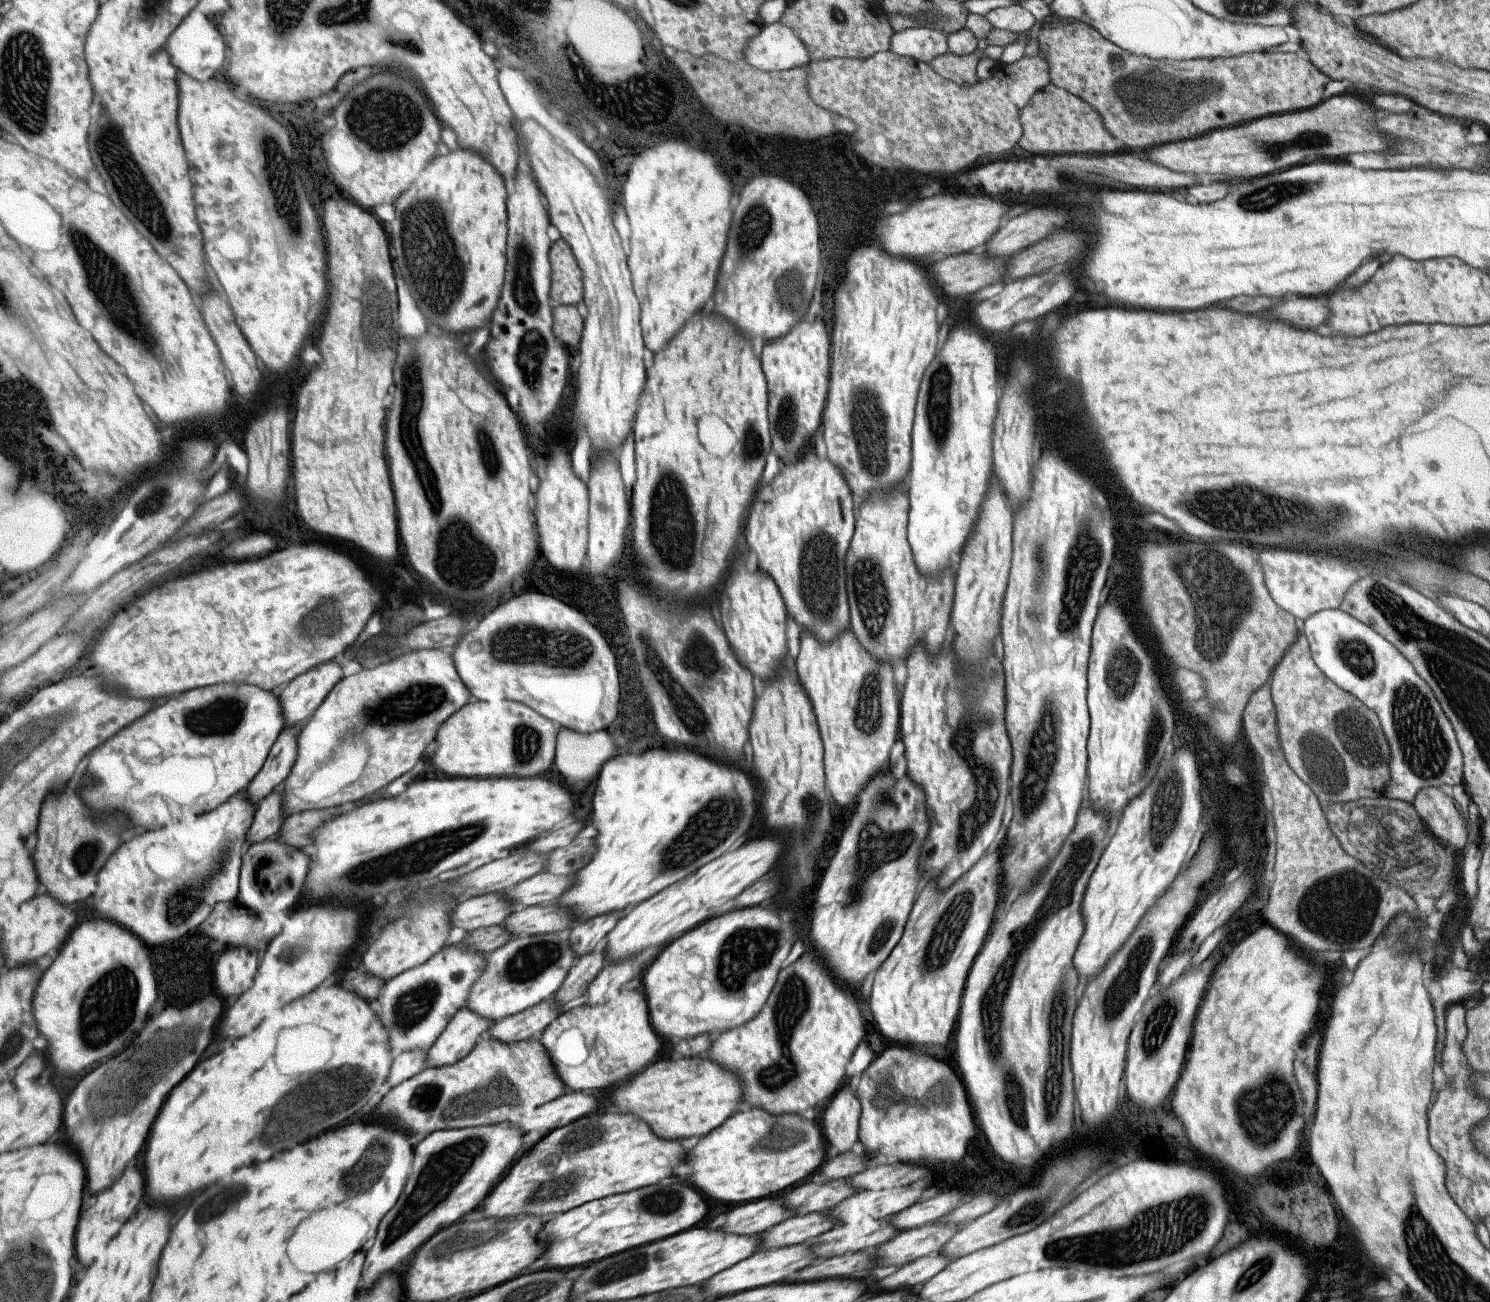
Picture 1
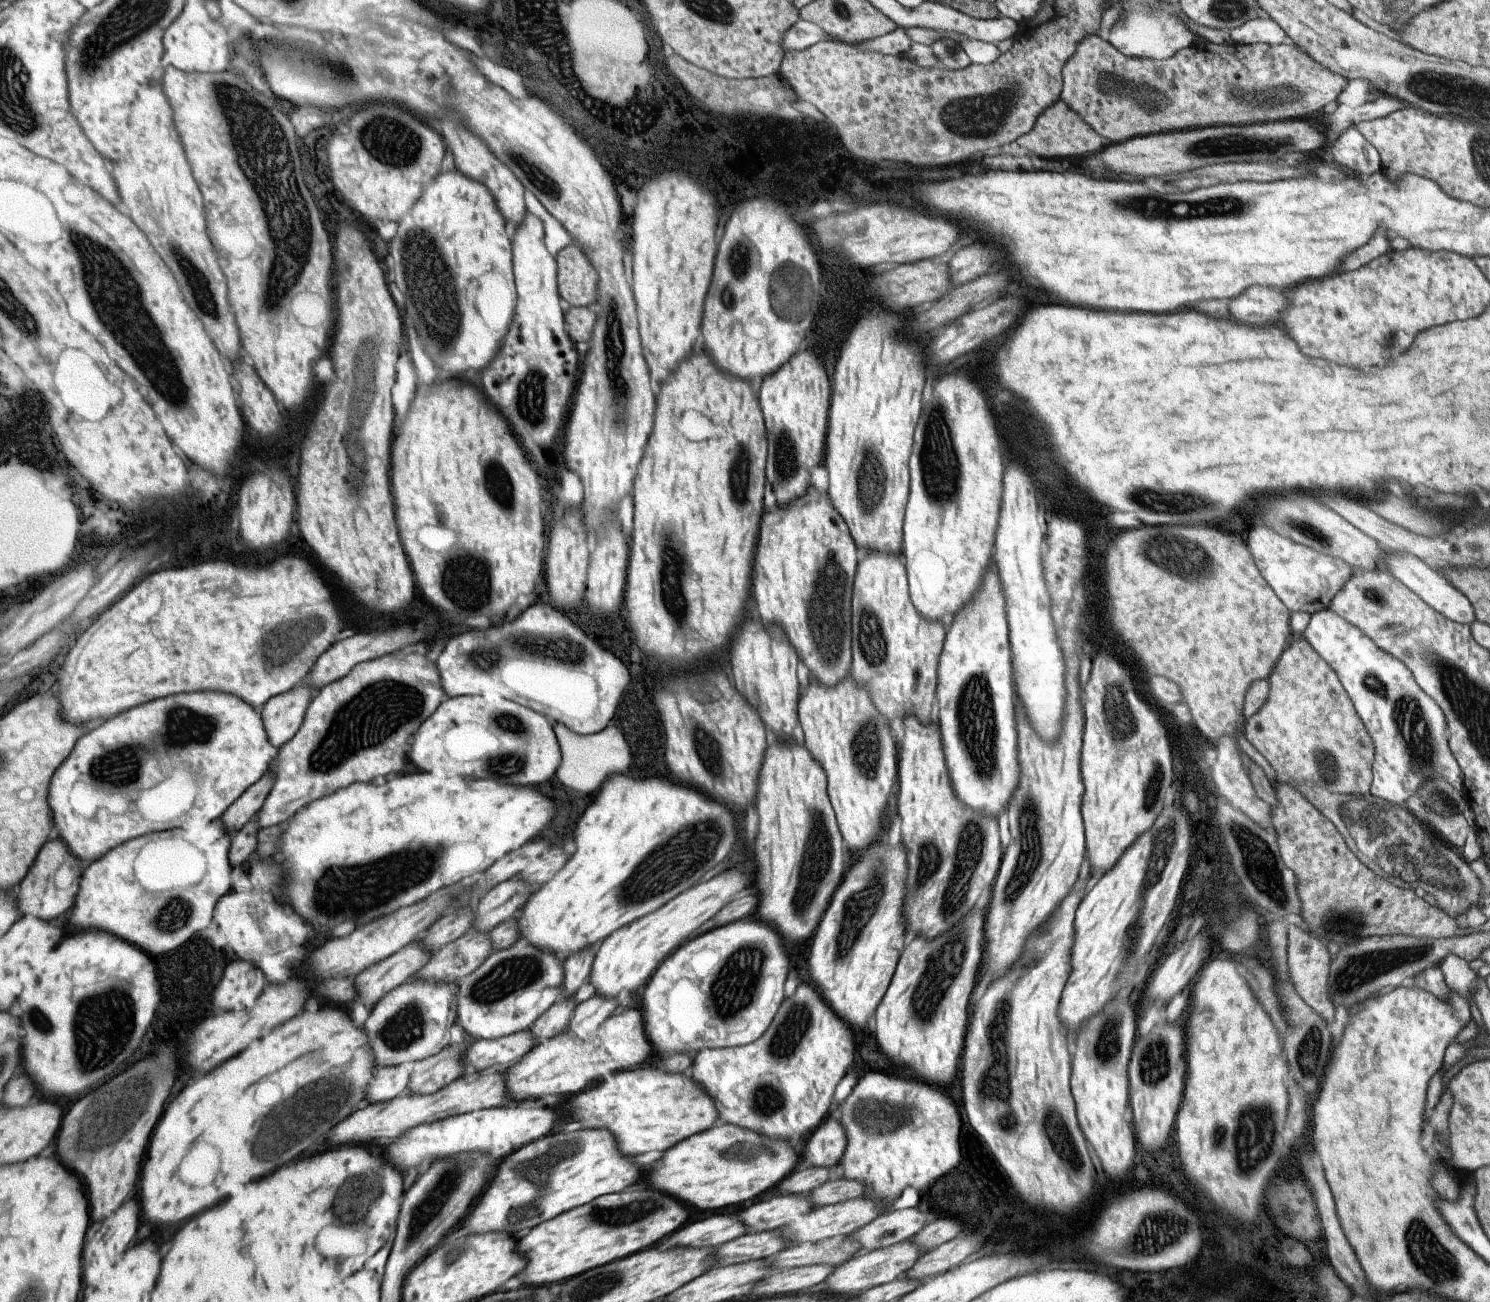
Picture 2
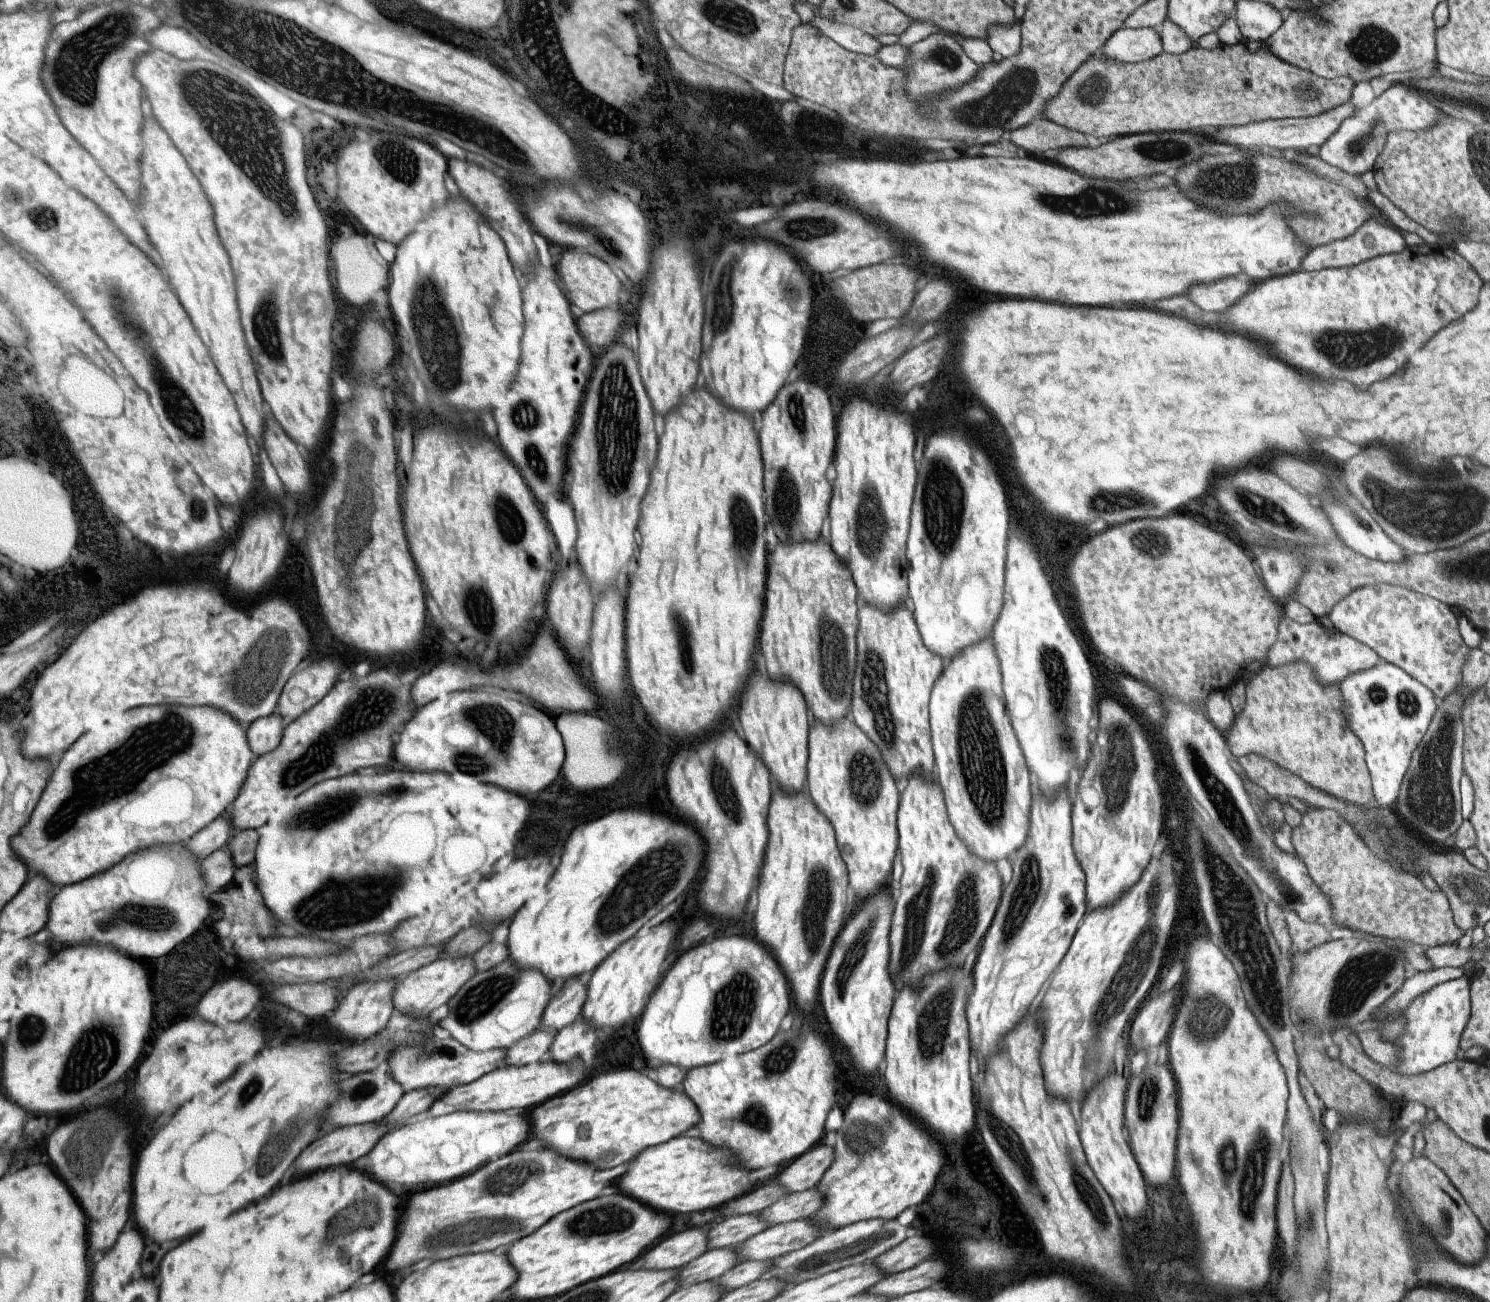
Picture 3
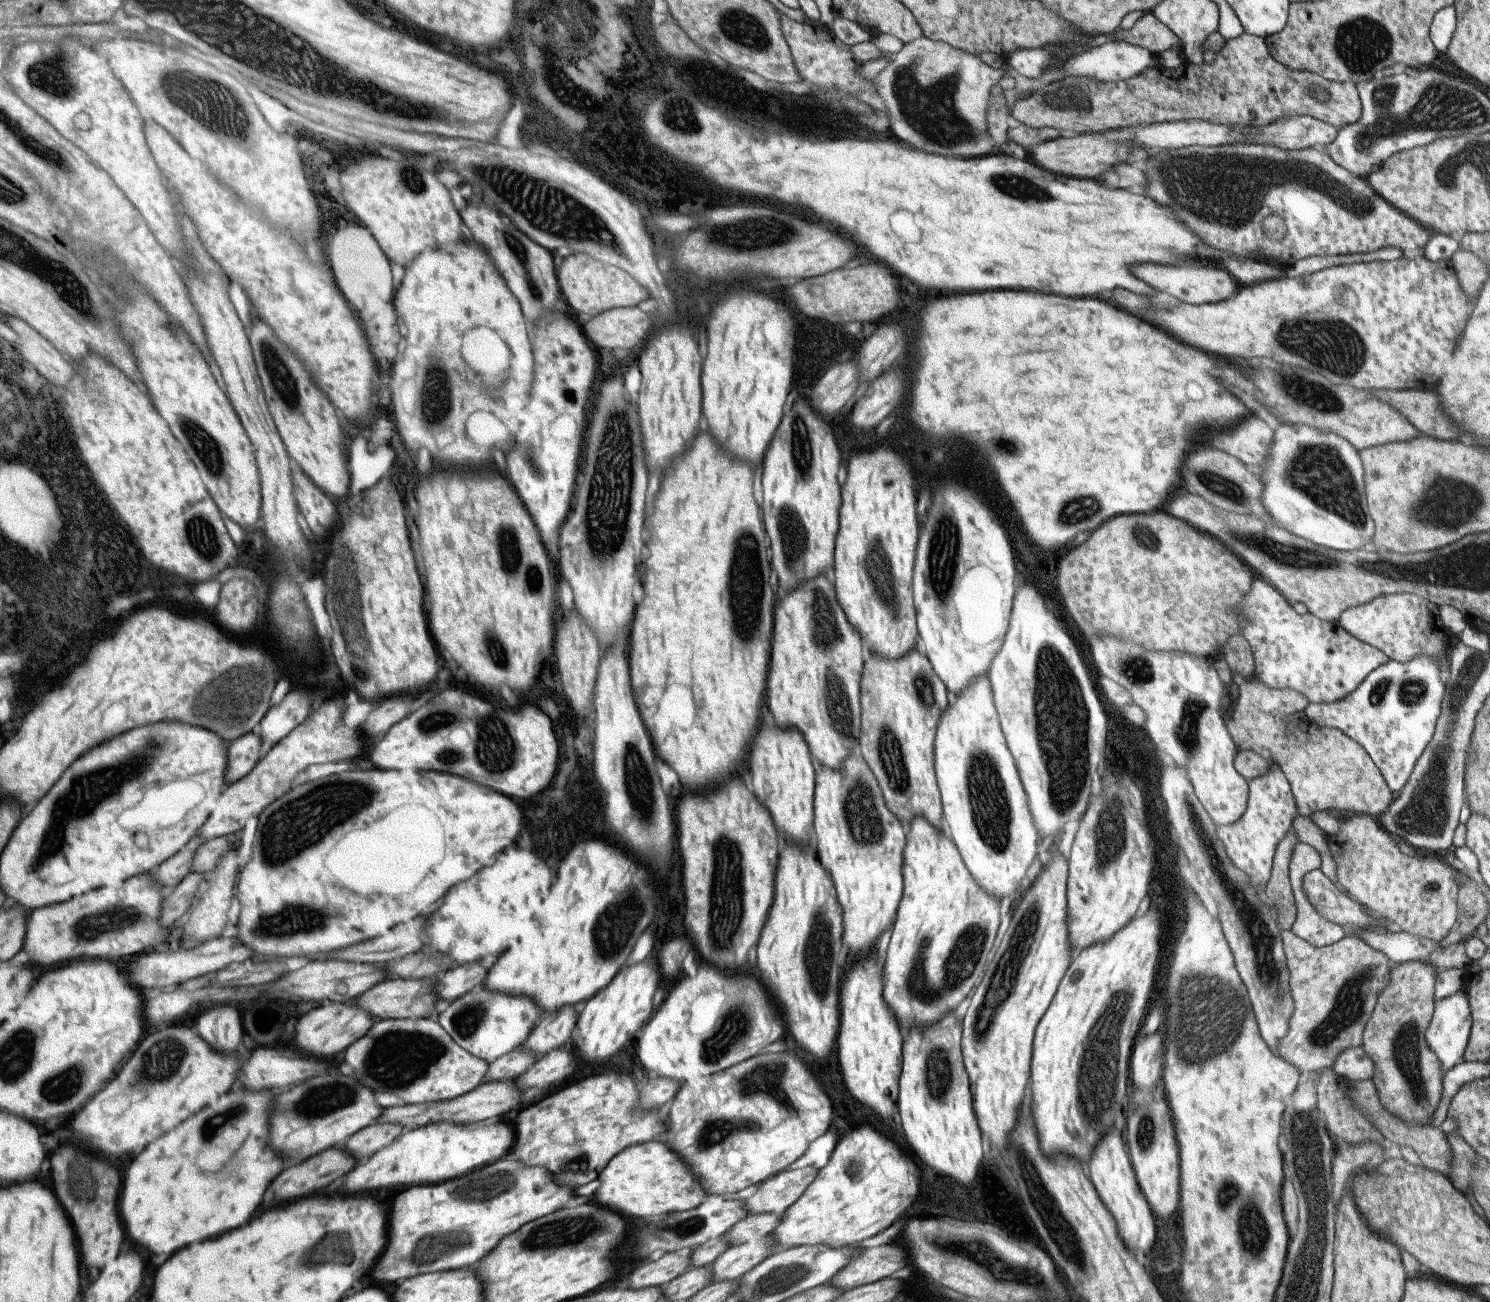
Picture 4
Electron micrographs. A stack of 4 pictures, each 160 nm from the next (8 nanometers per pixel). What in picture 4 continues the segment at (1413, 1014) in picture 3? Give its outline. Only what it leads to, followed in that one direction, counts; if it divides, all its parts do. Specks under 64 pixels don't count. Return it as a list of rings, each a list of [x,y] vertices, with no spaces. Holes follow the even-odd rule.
[[[1463,988],[1457,989],[1457,992],[1450,994],[1448,997],[1434,1000],[1432,1015],[1427,1028],[1425,1028],[1424,1039],[1429,1050],[1437,1057],[1441,1073],[1444,1074],[1444,1072],[1451,1070],[1456,1064],[1464,1060],[1462,1056],[1471,1023],[1470,1006]],[[1357,1045],[1345,1049],[1335,1057],[1331,1068],[1340,1078],[1346,1082],[1371,1079],[1374,1073],[1374,1064],[1371,1057]]]

